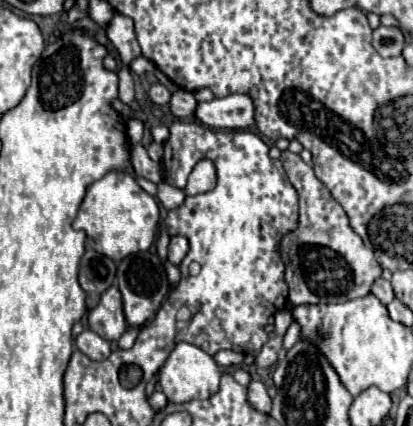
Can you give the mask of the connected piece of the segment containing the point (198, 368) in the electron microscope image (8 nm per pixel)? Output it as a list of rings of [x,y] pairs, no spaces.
[[[178,342],[174,346],[174,350],[170,352],[168,360],[164,362],[164,366],[160,368],[158,382],[160,382],[162,392],[168,396],[170,402],[188,402],[194,398],[204,400],[204,398],[210,398],[212,394],[216,394],[220,376],[222,376],[222,372],[210,354],[206,354],[204,350],[200,350],[194,344]]]

